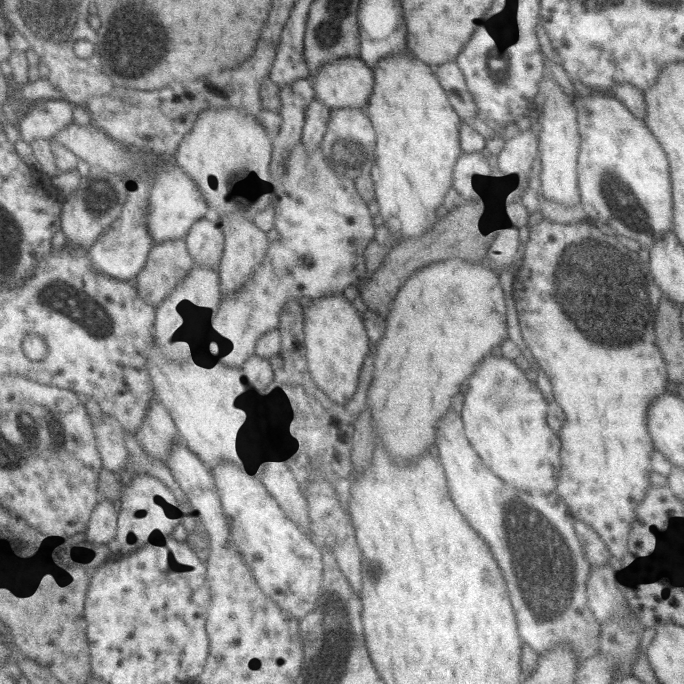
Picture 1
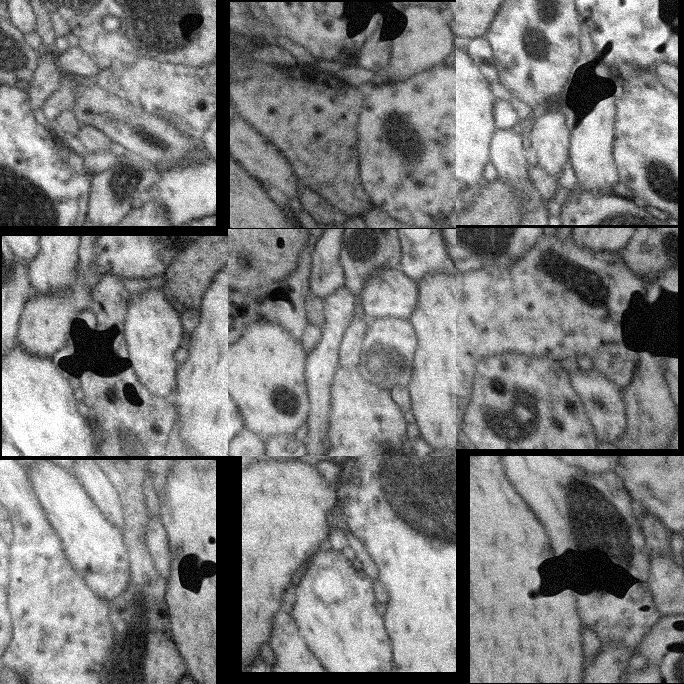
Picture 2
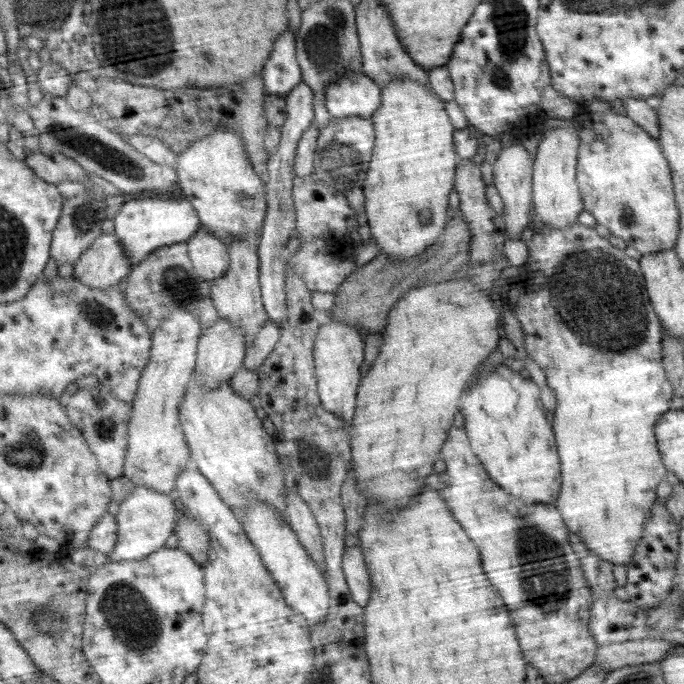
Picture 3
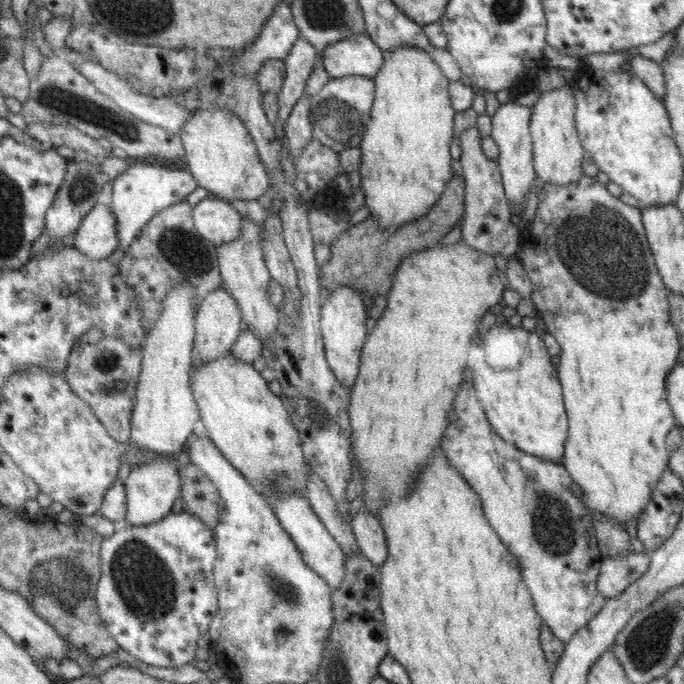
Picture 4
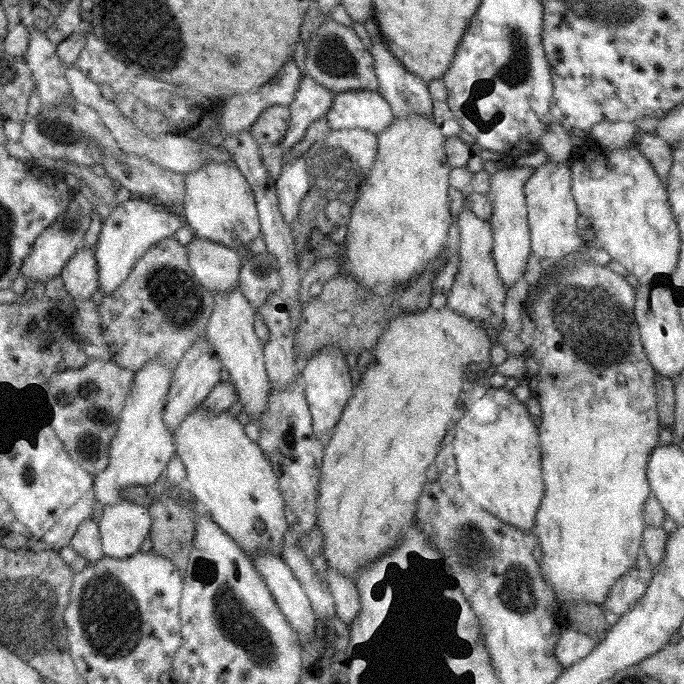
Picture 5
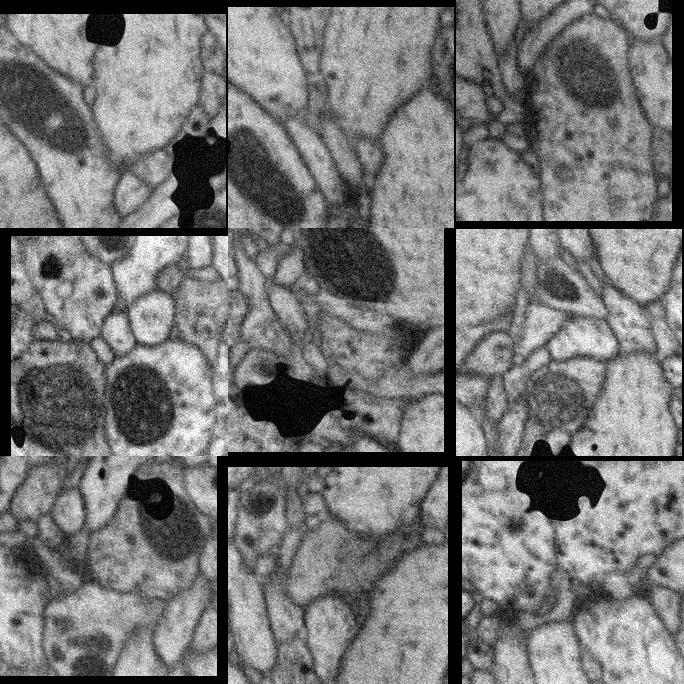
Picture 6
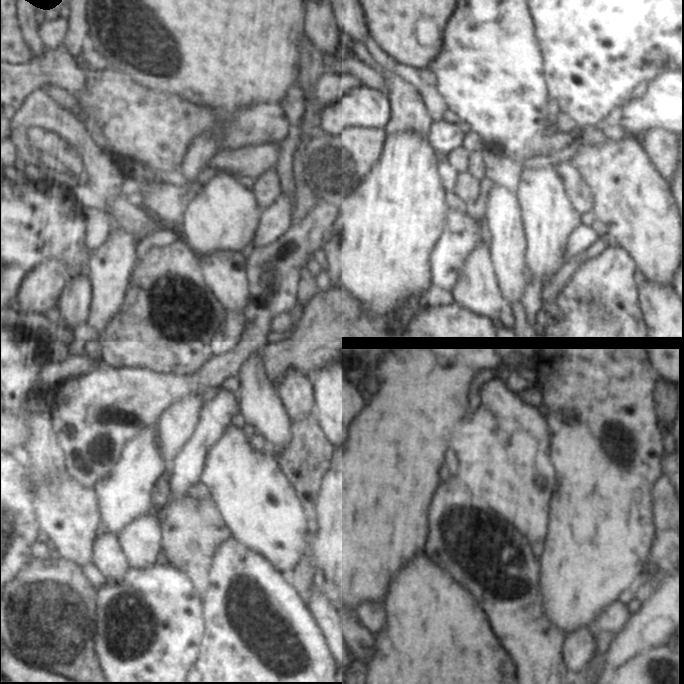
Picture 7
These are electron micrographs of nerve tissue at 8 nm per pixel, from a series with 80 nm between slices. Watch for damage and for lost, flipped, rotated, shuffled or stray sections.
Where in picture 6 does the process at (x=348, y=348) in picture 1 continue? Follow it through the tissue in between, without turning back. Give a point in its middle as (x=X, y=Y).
(x=330, y=626)

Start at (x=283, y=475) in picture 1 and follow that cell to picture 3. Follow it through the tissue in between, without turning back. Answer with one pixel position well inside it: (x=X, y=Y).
(x=298, y=516)

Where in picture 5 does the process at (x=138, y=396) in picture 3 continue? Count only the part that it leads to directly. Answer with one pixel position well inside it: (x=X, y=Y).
(x=140, y=448)

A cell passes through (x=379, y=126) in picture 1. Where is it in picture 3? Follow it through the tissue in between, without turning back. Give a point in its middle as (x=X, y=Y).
(x=406, y=189)

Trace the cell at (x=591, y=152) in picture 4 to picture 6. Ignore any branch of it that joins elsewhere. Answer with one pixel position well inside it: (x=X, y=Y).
(x=641, y=664)

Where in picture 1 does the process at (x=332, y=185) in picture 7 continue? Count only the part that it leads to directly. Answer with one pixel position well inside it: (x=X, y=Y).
(x=349, y=145)

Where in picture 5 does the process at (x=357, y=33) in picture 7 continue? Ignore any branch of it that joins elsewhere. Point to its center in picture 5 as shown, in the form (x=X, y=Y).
(x=356, y=0)

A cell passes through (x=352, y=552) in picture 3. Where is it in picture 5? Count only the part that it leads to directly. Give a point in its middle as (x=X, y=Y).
(x=347, y=606)

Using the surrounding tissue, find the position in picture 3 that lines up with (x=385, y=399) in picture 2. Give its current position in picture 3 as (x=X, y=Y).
(x=344, y=194)

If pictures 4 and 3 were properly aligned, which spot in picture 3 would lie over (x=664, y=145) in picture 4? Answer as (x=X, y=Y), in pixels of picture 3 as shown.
(x=663, y=198)

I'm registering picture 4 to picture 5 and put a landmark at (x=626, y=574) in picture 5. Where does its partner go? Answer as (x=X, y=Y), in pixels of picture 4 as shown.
(x=655, y=504)

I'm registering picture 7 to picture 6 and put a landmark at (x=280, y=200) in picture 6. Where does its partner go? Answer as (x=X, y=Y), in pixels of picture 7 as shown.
(x=282, y=646)

